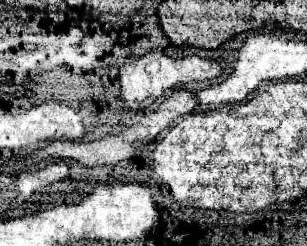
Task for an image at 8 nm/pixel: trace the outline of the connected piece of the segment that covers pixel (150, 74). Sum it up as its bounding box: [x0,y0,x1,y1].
[119,53,225,109]

